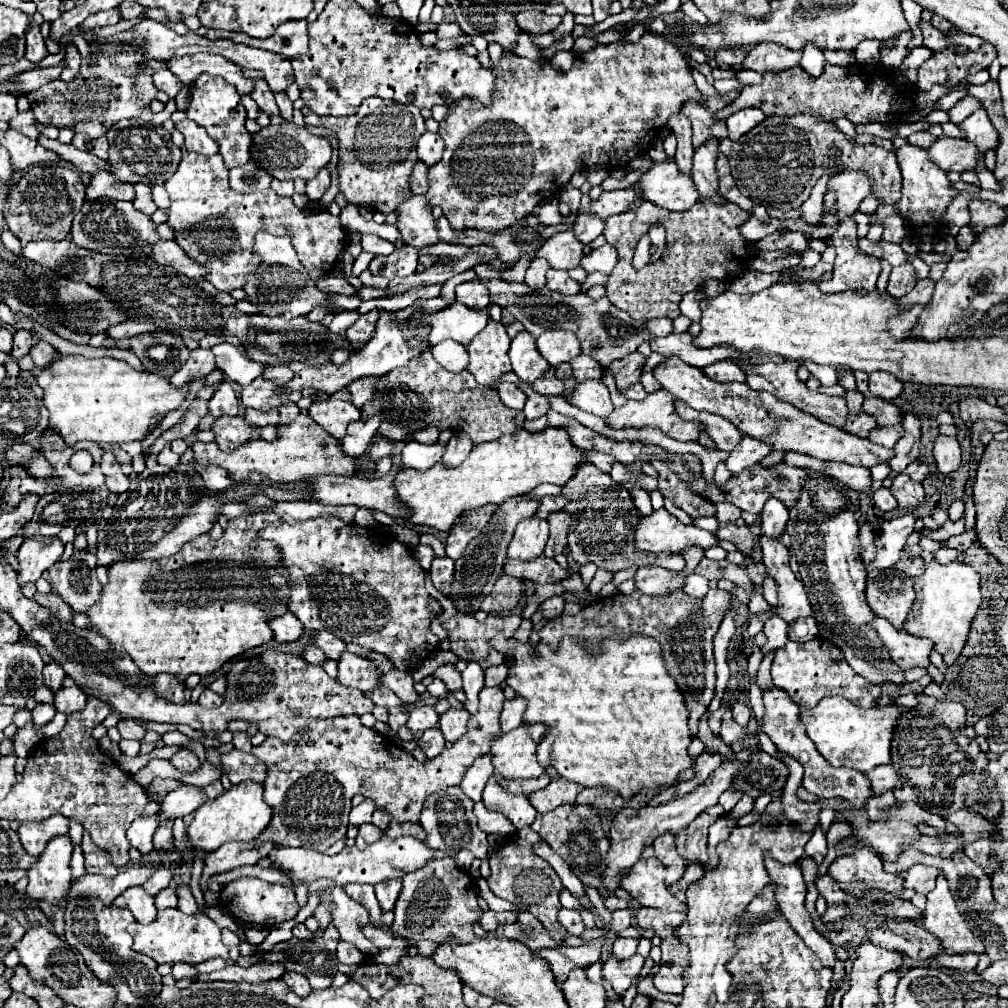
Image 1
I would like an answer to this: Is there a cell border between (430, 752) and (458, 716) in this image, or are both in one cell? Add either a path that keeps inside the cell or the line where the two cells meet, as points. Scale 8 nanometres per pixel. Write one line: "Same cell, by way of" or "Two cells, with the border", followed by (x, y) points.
Two cells, with the border (438, 726), (440, 733), (443, 733), (443, 736), (445, 737), (446, 741)

